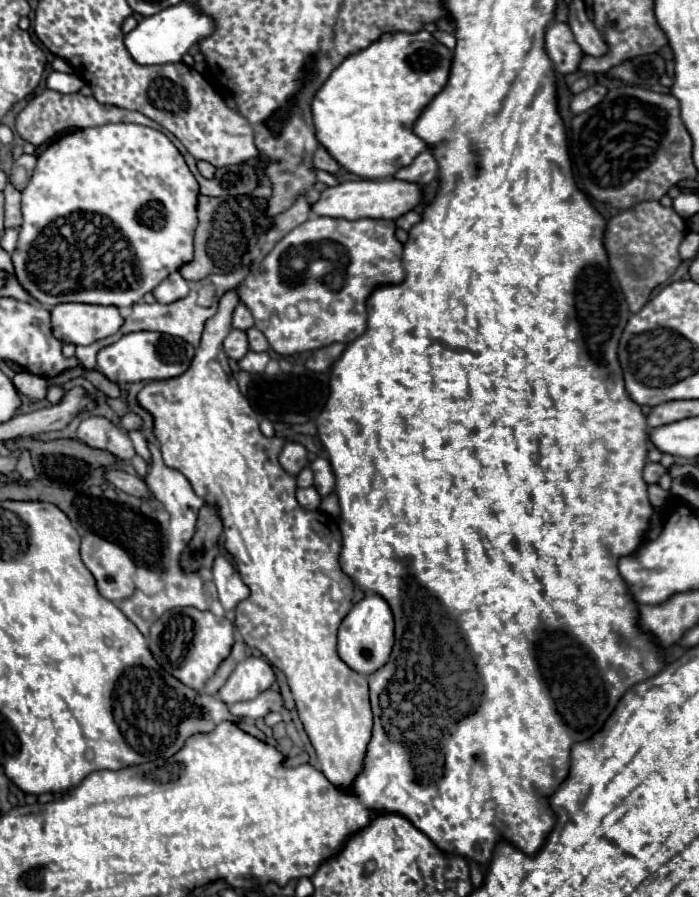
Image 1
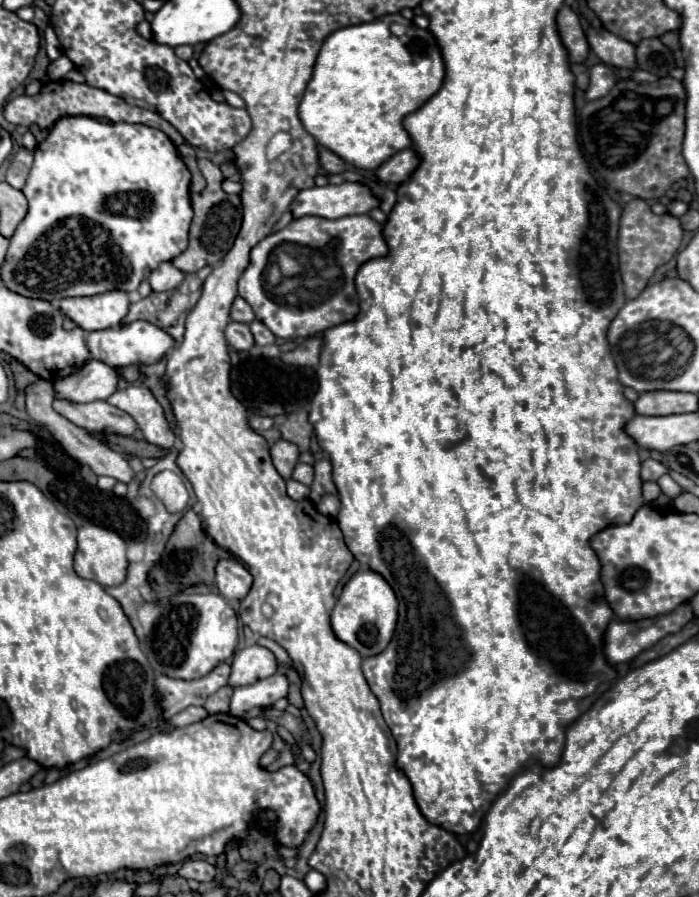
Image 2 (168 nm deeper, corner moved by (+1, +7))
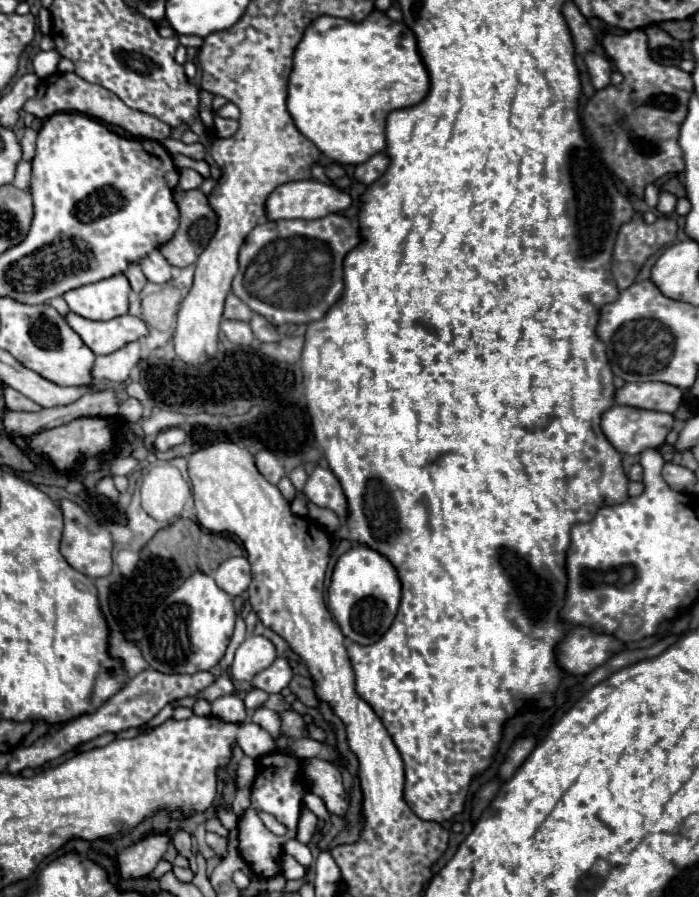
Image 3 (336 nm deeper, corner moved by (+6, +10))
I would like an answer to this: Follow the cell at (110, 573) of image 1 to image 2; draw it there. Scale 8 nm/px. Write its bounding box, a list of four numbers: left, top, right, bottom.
[74,525,128,587]

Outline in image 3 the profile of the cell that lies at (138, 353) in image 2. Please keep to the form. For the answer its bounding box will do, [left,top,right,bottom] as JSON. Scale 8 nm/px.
[65,312,147,354]

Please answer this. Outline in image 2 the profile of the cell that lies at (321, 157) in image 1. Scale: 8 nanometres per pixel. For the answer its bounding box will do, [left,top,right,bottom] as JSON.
[320,147,344,173]

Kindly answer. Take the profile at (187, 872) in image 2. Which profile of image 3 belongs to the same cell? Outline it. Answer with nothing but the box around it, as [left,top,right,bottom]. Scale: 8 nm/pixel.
[173,828,193,858]

